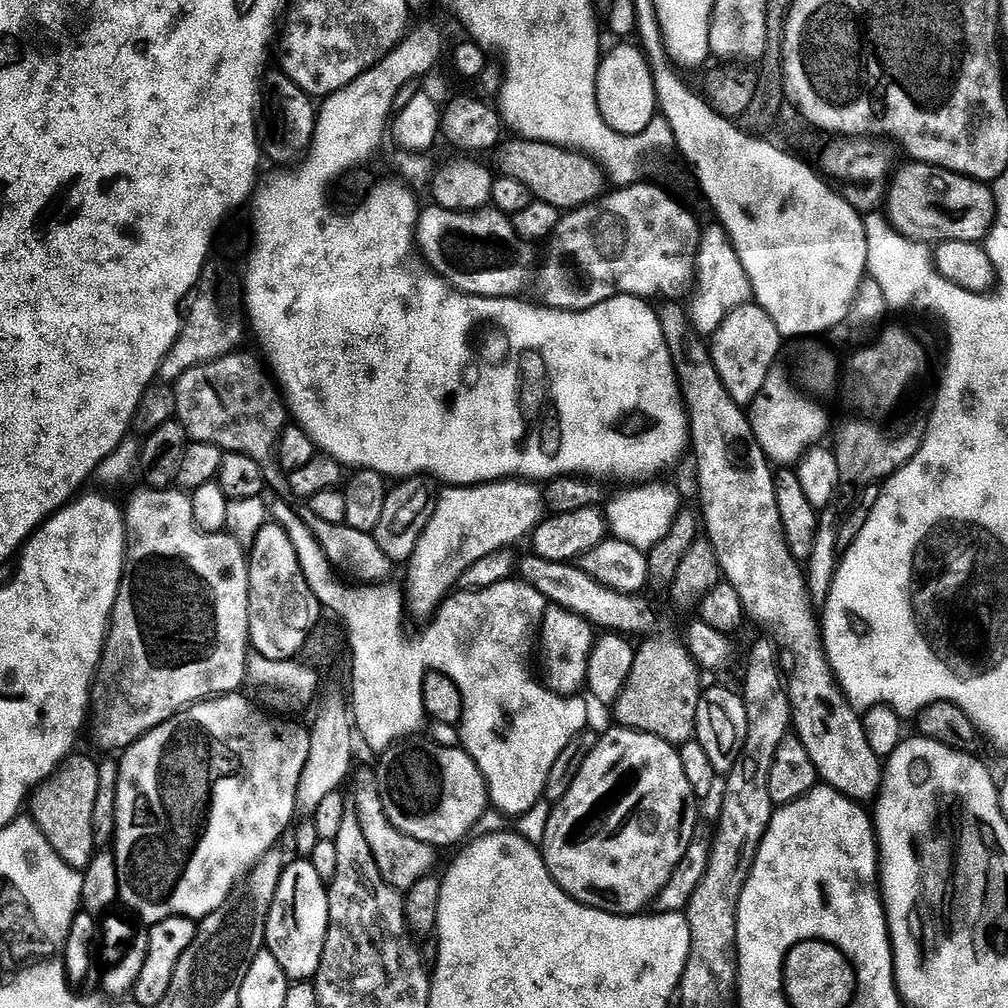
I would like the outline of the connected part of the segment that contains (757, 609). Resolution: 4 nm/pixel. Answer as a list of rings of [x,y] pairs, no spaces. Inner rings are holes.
[[[668,302],[659,313],[660,324],[672,349],[672,355],[679,363],[676,374],[680,381],[680,394],[688,414],[690,448],[696,451],[696,476],[700,479],[700,492],[705,502],[702,524],[707,537],[720,553],[723,579],[732,584],[741,596],[745,611],[752,611],[764,624],[772,627],[771,635],[782,653],[782,664],[786,669],[786,691],[792,706],[795,735],[799,736],[806,754],[816,767],[816,775],[827,787],[838,790],[854,801],[875,801],[882,791],[885,765],[881,753],[875,752],[867,738],[861,713],[852,707],[832,674],[828,656],[824,652],[824,638],[821,625],[812,614],[813,609],[805,586],[805,573],[788,548],[786,534],[778,514],[778,494],[773,465],[762,446],[756,441],[753,421],[744,414],[745,409],[730,398],[718,370],[712,364],[712,353],[703,339],[690,331],[685,309],[679,303]]]

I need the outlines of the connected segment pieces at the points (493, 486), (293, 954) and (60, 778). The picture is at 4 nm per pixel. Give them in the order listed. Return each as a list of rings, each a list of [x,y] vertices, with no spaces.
[[[509,478],[492,481],[482,485],[453,485],[445,487],[440,498],[437,497],[436,508],[433,507],[429,522],[423,531],[413,556],[406,569],[405,603],[426,612],[435,609],[456,587],[462,574],[476,562],[496,552],[505,551],[510,546],[526,539],[543,524],[546,512],[546,500],[537,483],[529,480]]]
[[[294,859],[280,875],[280,885],[274,898],[274,906],[270,906],[270,914],[266,922],[264,943],[267,951],[278,958],[278,966],[292,982],[308,982],[320,969],[322,954],[328,937],[328,889],[326,880],[308,860]]]
[[[73,755],[57,775],[47,784],[40,785],[30,800],[30,816],[64,863],[85,870],[98,851],[96,803],[100,800],[100,768],[94,761],[80,755]]]

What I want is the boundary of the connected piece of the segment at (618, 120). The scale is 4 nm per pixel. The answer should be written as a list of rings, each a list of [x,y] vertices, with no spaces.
[[[620,42],[609,53],[603,55],[599,66],[596,93],[600,113],[604,116],[607,125],[616,133],[636,138],[636,135],[645,135],[649,124],[658,115],[659,104],[654,90],[653,72],[645,58],[642,48],[632,42]]]

